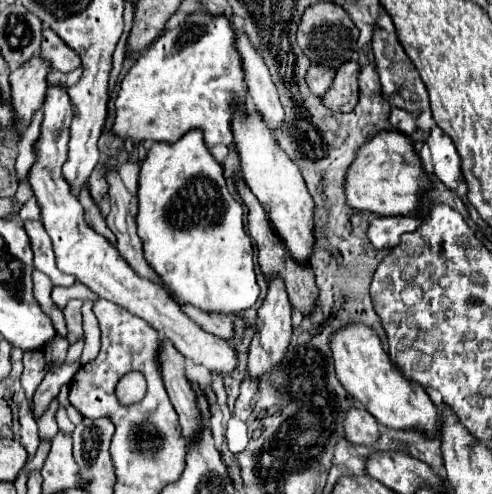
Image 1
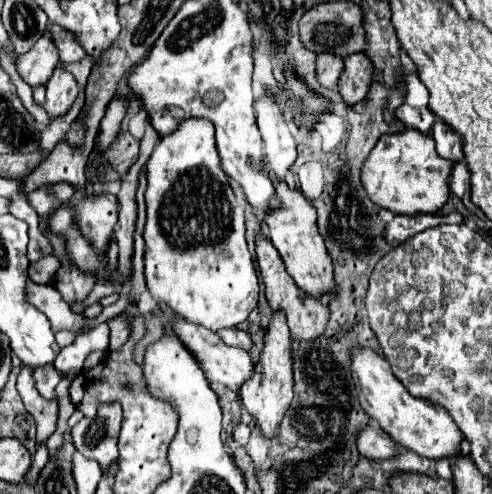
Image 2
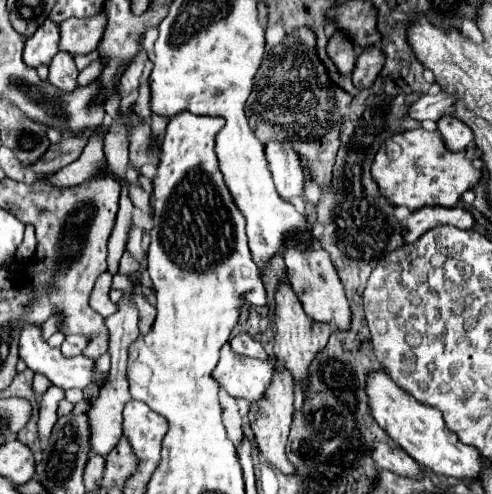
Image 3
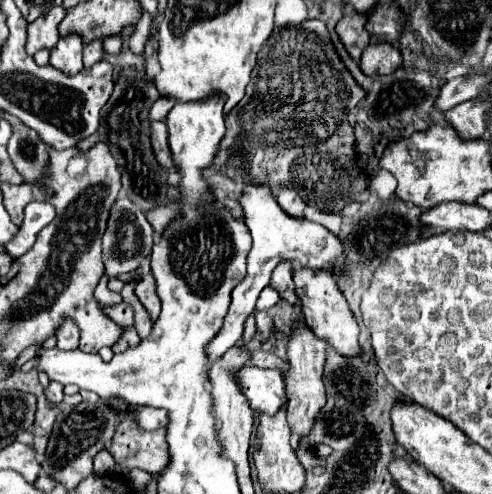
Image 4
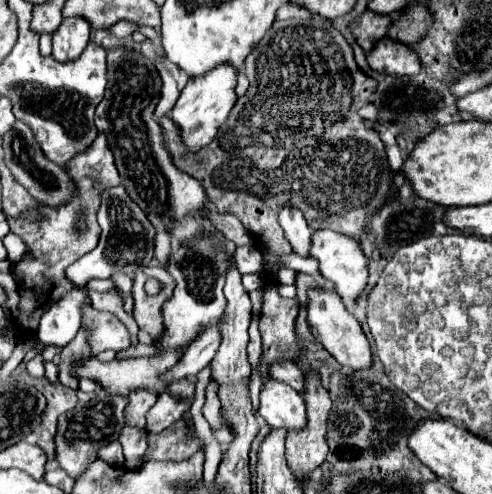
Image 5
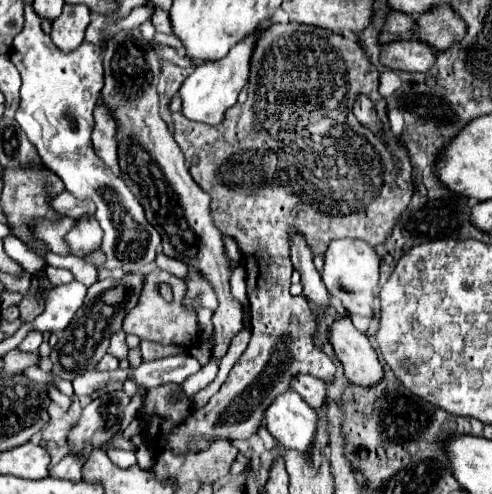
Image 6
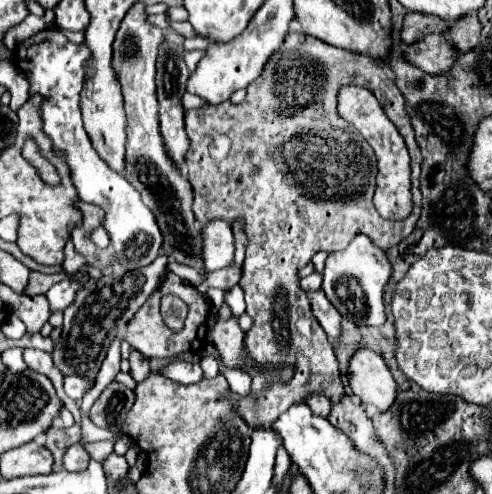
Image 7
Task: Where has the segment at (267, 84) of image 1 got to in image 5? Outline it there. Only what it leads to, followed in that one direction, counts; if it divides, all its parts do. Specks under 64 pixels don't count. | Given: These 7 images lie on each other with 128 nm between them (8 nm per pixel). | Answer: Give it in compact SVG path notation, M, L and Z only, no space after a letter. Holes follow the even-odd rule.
M284 208L278 216L278 222L280 222L288 242L292 244L292 252L302 258L308 258L310 246L312 246L312 230L308 228L302 212L296 208Z

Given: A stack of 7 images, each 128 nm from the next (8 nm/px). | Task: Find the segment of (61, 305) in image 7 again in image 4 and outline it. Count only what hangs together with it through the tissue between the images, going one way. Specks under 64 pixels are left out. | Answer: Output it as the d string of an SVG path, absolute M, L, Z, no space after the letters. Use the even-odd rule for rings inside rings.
M64 318L54 336L58 338L58 348L60 350L74 350L78 346L80 330L78 330L78 326L70 318Z

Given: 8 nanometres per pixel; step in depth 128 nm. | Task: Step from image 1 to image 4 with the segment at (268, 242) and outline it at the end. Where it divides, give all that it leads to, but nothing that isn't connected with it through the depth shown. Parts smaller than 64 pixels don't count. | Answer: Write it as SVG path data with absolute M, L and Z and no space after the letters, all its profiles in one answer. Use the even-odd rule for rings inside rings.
M302 322L294 334L290 336L288 342L288 372L284 372L284 380L286 380L286 388L288 388L288 426L292 430L292 434L296 434L298 438L304 438L310 434L316 416L320 412L320 408L324 408L326 404L326 388L322 382L322 374L324 374L324 362L326 362L326 348L328 344L324 344L324 340L316 338L308 326Z

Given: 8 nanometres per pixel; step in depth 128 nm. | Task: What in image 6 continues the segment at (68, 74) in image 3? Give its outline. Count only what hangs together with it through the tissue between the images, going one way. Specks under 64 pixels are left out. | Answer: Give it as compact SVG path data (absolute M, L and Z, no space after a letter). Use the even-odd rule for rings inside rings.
M64 4L62 14L52 22L52 40L64 52L80 46L84 40L84 30L90 22L90 12L84 4Z

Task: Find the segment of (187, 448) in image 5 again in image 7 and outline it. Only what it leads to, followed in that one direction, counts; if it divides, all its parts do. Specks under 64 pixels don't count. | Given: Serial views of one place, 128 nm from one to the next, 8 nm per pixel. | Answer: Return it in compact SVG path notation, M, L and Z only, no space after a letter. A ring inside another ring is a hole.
M290 32L278 56L272 56L258 80L246 88L248 94L244 102L232 104L228 100L218 106L186 110L186 134L190 138L186 166L188 180L194 190L196 220L200 224L208 222L208 204L228 204L226 220L234 222L236 218L242 218L248 234L240 286L246 294L246 312L254 318L254 326L246 334L246 350L250 358L258 364L296 366L296 374L288 384L272 382L272 372L252 370L252 394L248 398L232 394L236 408L244 416L248 426L270 426L280 414L284 414L290 406L304 402L310 394L324 394L332 404L342 402L342 398L346 396L332 344L328 342L328 336L324 336L324 330L320 328L318 320L312 316L310 300L300 288L298 270L306 266L318 250L344 250L356 234L370 236L374 244L378 244L382 250L392 248L412 234L422 212L422 192L416 190L412 216L400 222L390 222L378 216L372 204L376 156L366 144L366 140L336 114L336 92L344 84L364 86L374 92L378 100L386 100L386 116L392 120L394 126L400 126L400 134L404 136L404 140L412 140L412 156L416 156L416 174L420 174L422 154L412 124L406 118L406 98L398 90L394 76L390 80L388 70L384 72L380 64L372 64L372 60L366 58L368 56L352 56L352 52L340 52L340 48L328 48L328 44L320 44L320 40L308 34Z

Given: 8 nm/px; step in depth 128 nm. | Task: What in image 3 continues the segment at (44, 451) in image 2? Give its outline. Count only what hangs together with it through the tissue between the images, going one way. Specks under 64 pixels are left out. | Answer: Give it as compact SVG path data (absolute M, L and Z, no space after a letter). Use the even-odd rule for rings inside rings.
M50 386L42 396L40 396L40 420L38 420L38 430L40 438L46 440L50 436L50 430L54 422L58 420L58 402L64 398L64 390Z

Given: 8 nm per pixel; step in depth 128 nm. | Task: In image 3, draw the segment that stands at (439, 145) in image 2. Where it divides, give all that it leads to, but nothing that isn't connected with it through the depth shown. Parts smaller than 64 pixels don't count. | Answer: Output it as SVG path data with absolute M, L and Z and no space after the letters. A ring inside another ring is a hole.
M444 114L438 120L438 132L444 136L446 148L450 148L452 152L456 152L456 150L460 152L474 142L470 126L464 124L460 118L456 118L454 114Z

